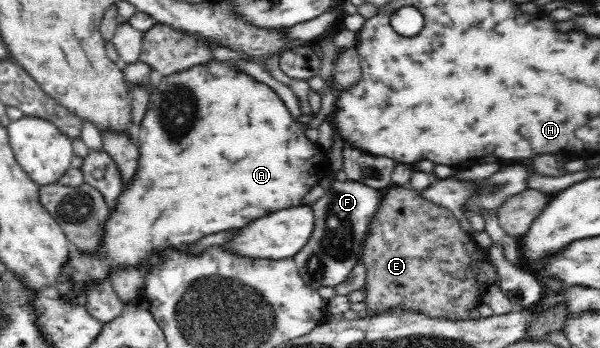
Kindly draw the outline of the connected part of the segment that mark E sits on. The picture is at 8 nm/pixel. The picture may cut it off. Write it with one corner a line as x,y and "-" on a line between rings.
398,186
383,195
360,253
360,263
365,266
364,303
369,316
401,308
435,319
469,320
469,313
483,303
487,289
499,283
498,273
490,262
487,250
476,244
472,231
450,209
423,199
410,187

